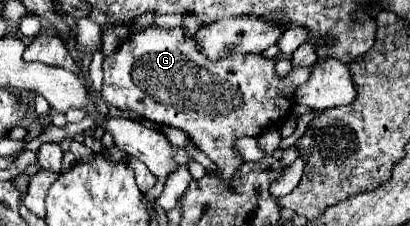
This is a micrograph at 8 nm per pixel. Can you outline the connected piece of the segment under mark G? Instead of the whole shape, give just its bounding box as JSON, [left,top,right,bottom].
[102,25,314,179]

